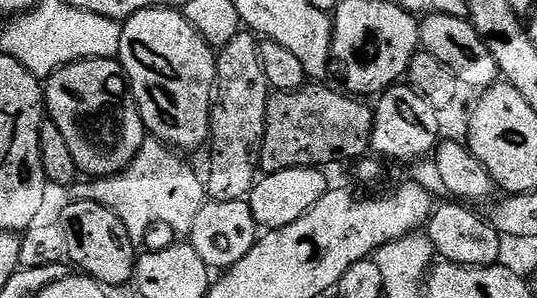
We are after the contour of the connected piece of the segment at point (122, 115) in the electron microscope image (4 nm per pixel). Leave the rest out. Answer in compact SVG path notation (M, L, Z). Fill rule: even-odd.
M118 58L82 59L60 67L46 80L45 111L50 122L55 123L57 129L61 129L61 137L65 137L69 153L73 153L76 168L87 177L120 174L137 157L145 142L143 118L139 115L139 106L131 98L131 88L123 74L123 64Z

